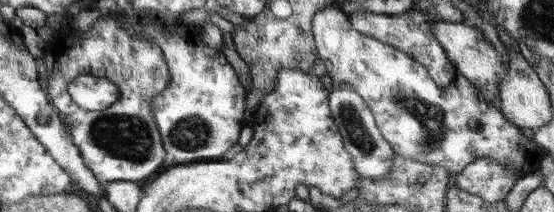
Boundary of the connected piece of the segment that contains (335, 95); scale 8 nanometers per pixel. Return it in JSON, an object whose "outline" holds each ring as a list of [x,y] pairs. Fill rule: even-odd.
{"outline":[[[347,83],[333,85],[328,93],[328,104],[335,124],[341,133],[344,147],[352,156],[355,170],[361,179],[382,179],[388,175],[392,160],[397,156],[392,146],[383,138],[375,122],[375,117],[367,107],[367,103],[359,96],[352,86]]]}

